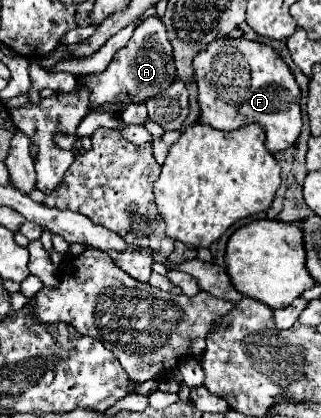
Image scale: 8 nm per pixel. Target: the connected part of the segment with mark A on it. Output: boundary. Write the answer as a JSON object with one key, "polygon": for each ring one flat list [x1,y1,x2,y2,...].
{"polygon":[[148,17,142,21,136,29,134,35,130,37,128,45,120,49,114,55,116,63,110,63,106,71,102,73,90,73,90,75,80,75,78,85,88,87,90,91,90,107,98,109,106,103,122,103,130,99,132,103,146,103,152,97,158,97,162,91,170,87,170,83,176,79,176,67,172,61,172,45,166,35,166,27,158,17]]}

